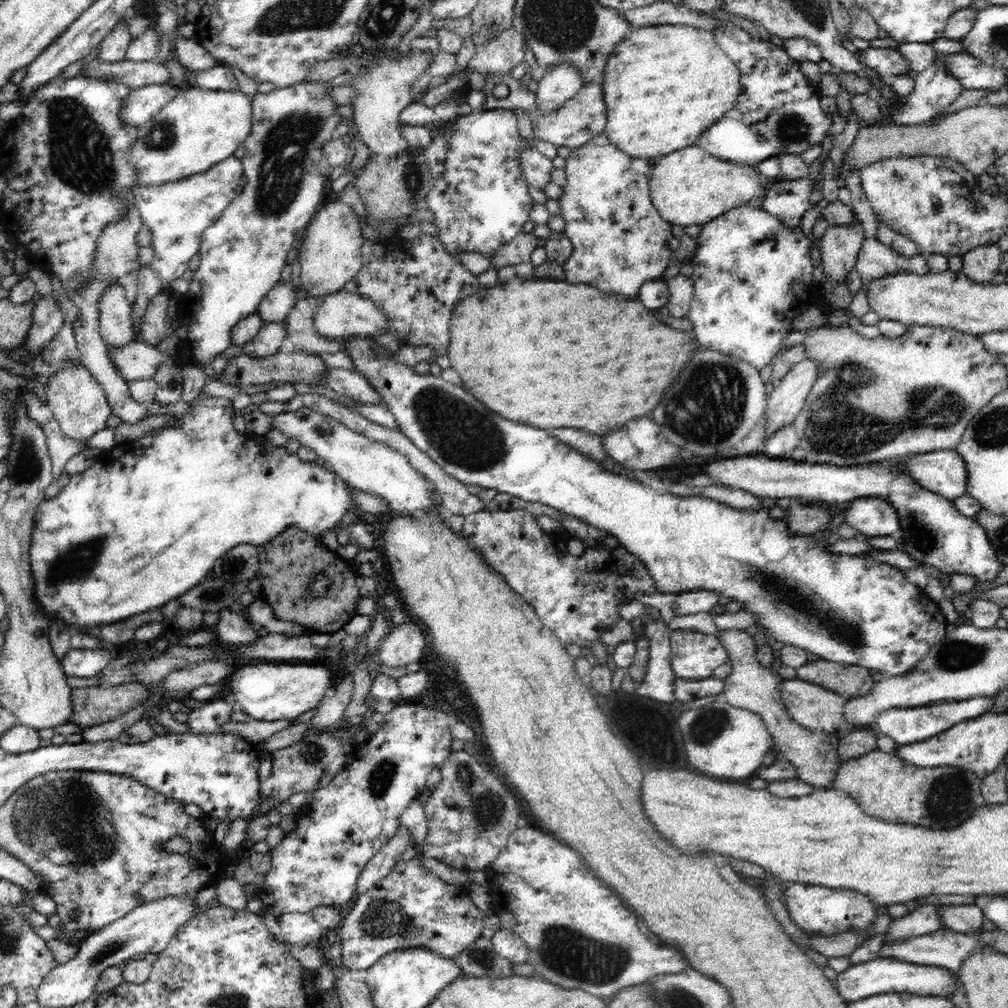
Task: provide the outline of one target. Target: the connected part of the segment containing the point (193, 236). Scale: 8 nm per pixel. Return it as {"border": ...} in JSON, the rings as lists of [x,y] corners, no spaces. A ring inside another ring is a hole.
{"border":[[[234,155],[225,158],[219,164],[212,166],[204,173],[196,174],[190,178],[184,178],[178,182],[170,182],[166,185],[156,185],[155,189],[133,189],[134,197],[136,197],[136,208],[140,211],[143,225],[152,231],[152,248],[154,248],[154,256],[149,264],[161,278],[164,284],[164,292],[166,286],[176,280],[182,278],[184,272],[188,270],[188,262],[194,254],[198,254],[201,248],[204,232],[213,226],[213,222],[227,210],[227,207],[236,198],[236,188],[241,184],[241,178],[244,176],[242,162]]]}

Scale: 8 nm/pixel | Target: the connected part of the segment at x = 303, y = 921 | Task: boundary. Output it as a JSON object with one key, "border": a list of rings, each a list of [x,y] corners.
{"border":[[[288,912],[280,916],[279,924],[284,940],[292,946],[316,945],[320,938],[326,936],[326,930],[320,927],[311,914]]]}

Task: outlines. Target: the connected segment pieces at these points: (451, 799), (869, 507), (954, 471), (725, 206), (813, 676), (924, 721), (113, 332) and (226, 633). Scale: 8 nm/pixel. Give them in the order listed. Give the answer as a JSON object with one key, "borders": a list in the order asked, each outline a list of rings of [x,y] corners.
{"borders":[[[[466,749],[452,751],[438,767],[442,780],[424,804],[428,832],[421,845],[416,846],[418,855],[438,860],[460,872],[486,870],[505,849],[512,833],[524,824],[518,822],[518,800],[494,770],[482,768]]],[[[877,496],[862,497],[851,501],[850,508],[844,512],[844,518],[848,526],[852,526],[854,530],[868,537],[898,536],[901,530],[899,514],[896,512],[895,507],[886,498],[878,498]]],[[[956,450],[928,451],[907,455],[906,472],[920,485],[953,501],[965,494],[964,459]]],[[[696,144],[656,159],[651,175],[651,202],[659,215],[672,225],[684,227],[692,225],[704,226],[721,214],[728,212],[728,210],[749,205],[752,198],[760,195],[764,183],[765,181],[762,179],[760,172],[755,167],[738,165],[734,162],[716,158]]],[[[823,659],[800,666],[796,679],[822,686],[848,700],[869,694],[875,686],[870,670]]],[[[984,696],[964,699],[960,701],[940,701],[932,705],[920,706],[916,708],[892,708],[884,710],[884,713],[876,720],[879,732],[889,736],[894,742],[900,745],[915,745],[916,743],[927,741],[944,731],[952,729],[952,726],[960,722],[968,721],[972,718],[990,713],[993,707],[992,698],[996,696]]],[[[114,282],[101,295],[97,304],[100,334],[111,348],[122,348],[134,341],[132,306],[120,283]]],[[[229,608],[219,612],[219,619],[213,631],[220,641],[237,646],[248,646],[261,637],[250,627],[250,622],[246,621],[243,615]]]]}

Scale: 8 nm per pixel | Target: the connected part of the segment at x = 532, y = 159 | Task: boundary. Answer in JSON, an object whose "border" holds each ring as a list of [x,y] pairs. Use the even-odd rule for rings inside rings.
{"border":[[[524,146],[522,153],[519,154],[519,160],[524,168],[524,179],[528,180],[528,185],[544,190],[550,183],[552,171],[555,169],[552,160],[528,146]]]}

